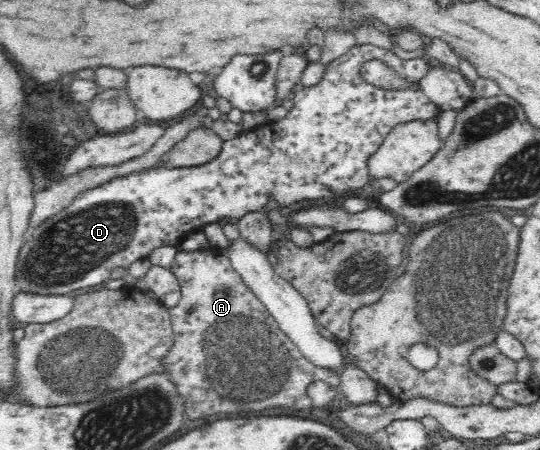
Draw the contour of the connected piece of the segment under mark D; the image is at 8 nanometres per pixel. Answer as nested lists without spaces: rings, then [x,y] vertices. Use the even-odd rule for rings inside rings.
[[[355,44],[355,46],[349,48],[345,54],[325,64],[325,72],[323,72],[321,80],[319,80],[315,86],[309,86],[309,88],[303,87],[302,90],[293,92],[290,100],[288,100],[293,104],[293,108],[289,108],[289,111],[281,120],[277,120],[277,122],[265,122],[247,132],[241,132],[240,135],[232,140],[223,141],[218,155],[214,160],[207,162],[207,164],[182,168],[173,167],[172,169],[158,165],[139,175],[130,175],[107,182],[107,184],[103,184],[100,188],[93,188],[93,190],[77,196],[65,210],[45,220],[45,222],[30,235],[29,240],[23,243],[23,246],[20,248],[16,280],[21,290],[35,294],[67,295],[72,290],[77,290],[78,288],[87,288],[87,286],[95,286],[96,284],[107,282],[111,272],[113,272],[115,268],[128,269],[133,262],[139,262],[141,259],[147,258],[155,248],[159,248],[160,246],[178,247],[185,237],[191,233],[202,230],[209,223],[219,222],[223,218],[233,218],[236,220],[245,216],[245,214],[249,214],[249,212],[261,210],[263,206],[273,201],[275,201],[275,204],[279,207],[285,206],[285,208],[291,208],[291,206],[301,204],[301,202],[317,202],[317,200],[319,200],[320,203],[325,202],[325,205],[328,206],[331,202],[337,203],[338,200],[344,200],[346,197],[354,194],[355,190],[359,190],[359,188],[363,188],[365,184],[371,182],[370,169],[367,163],[371,156],[377,152],[377,149],[381,146],[381,143],[385,140],[389,132],[392,131],[393,127],[396,127],[397,124],[416,122],[417,120],[433,120],[433,118],[440,116],[440,108],[436,104],[433,104],[423,94],[423,91],[420,90],[420,79],[426,75],[426,72],[429,72],[429,69],[429,59],[424,54],[403,54],[396,47],[387,50],[387,48],[380,48],[379,46],[375,46],[375,44]],[[371,60],[382,62],[387,68],[390,68],[396,76],[408,80],[408,87],[406,89],[389,89],[389,87],[381,87],[381,85],[373,85],[365,81],[363,75],[361,75],[361,68],[363,68],[365,62]]]

